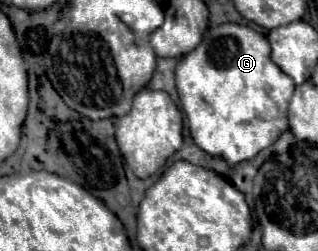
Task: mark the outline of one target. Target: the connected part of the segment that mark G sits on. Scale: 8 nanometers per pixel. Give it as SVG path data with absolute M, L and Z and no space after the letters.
M221 24L215 28L211 26L205 32L199 48L183 56L181 62L177 64L175 82L177 82L179 100L187 116L195 144L207 154L221 156L229 164L239 164L243 160L251 160L261 150L275 144L277 138L285 130L289 130L287 108L289 108L289 100L293 96L295 84L277 64L271 62L269 54L271 54L271 48L263 34L241 24Z

